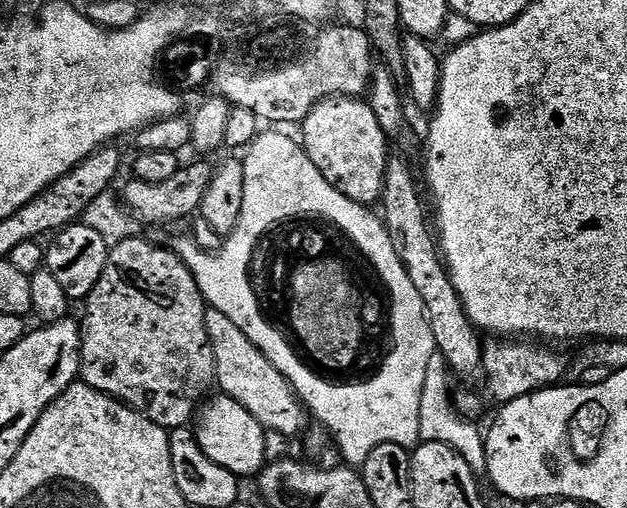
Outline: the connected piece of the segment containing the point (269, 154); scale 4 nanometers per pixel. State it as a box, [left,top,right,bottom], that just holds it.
[174,131,438,467]

